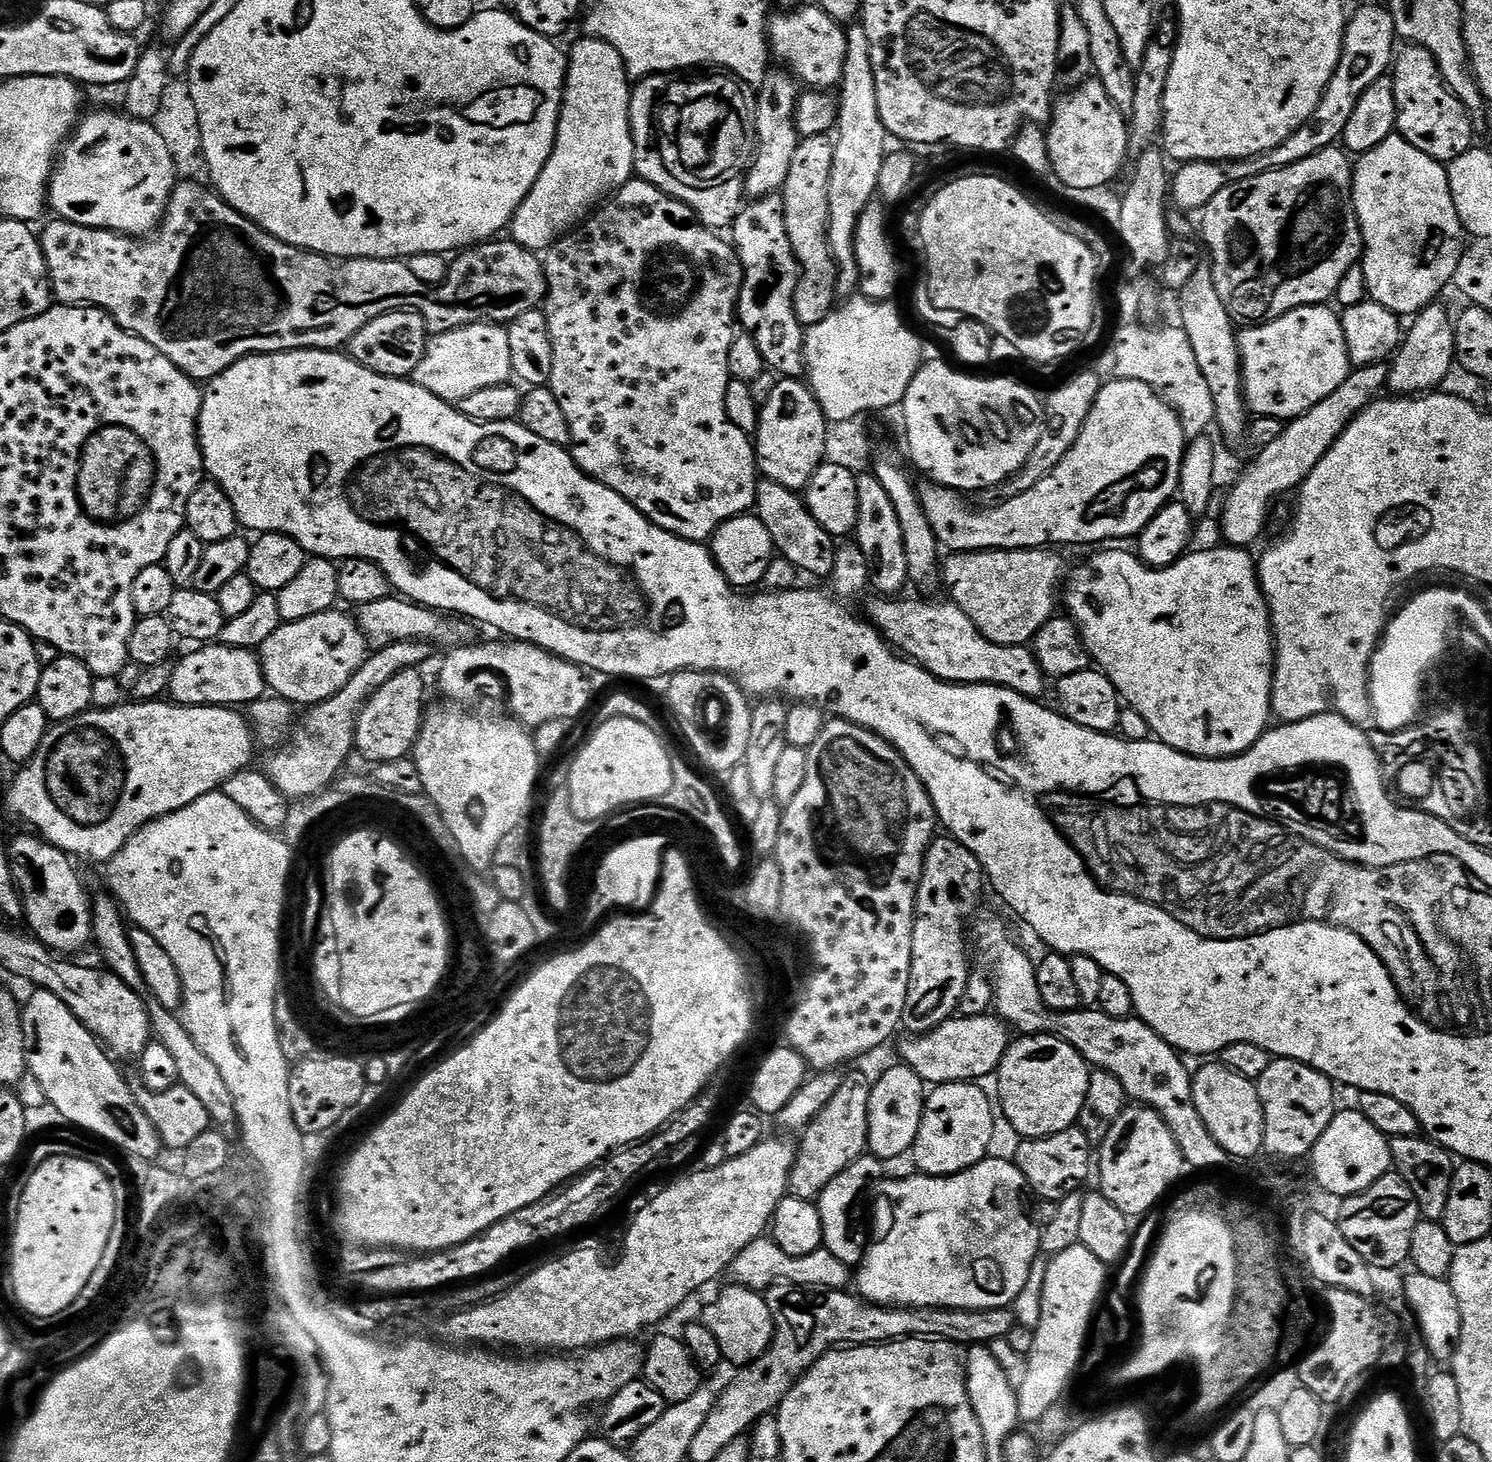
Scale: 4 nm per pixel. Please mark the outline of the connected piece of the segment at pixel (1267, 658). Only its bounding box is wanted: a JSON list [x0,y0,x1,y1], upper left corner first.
[1062,546,1274,760]

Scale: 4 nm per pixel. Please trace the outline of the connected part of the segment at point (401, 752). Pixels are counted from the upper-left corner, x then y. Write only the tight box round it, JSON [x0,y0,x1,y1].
[355,668,426,766]

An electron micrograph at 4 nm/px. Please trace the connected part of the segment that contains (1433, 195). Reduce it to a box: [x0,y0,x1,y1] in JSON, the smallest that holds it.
[1352,134,1466,318]

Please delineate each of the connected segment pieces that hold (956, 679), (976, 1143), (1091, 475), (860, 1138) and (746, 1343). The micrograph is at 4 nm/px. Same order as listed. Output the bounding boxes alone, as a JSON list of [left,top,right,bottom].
[[866,598,1046,698],[910,1082,997,1176],[918,378,1186,553],[787,1072,873,1201],[700,1285,773,1368]]

